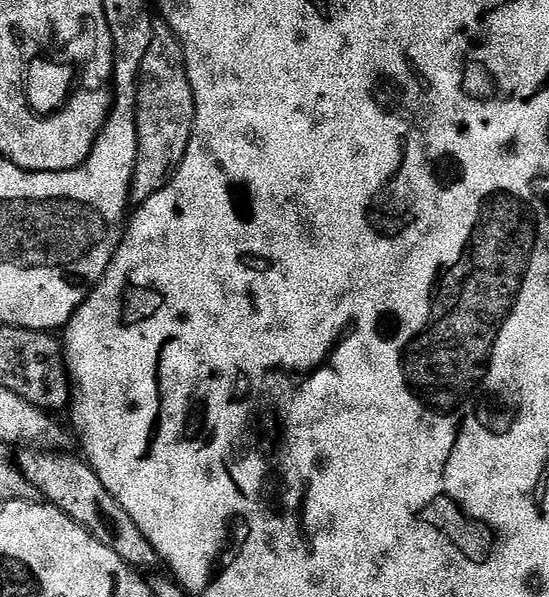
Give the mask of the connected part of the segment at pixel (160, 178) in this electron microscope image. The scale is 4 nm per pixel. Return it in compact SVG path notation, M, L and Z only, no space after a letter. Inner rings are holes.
M163 18L153 19L150 47L140 63L140 82L136 85L138 154L128 191L133 205L139 206L154 198L158 190L171 182L190 146L195 124L196 93L190 86L182 42Z

